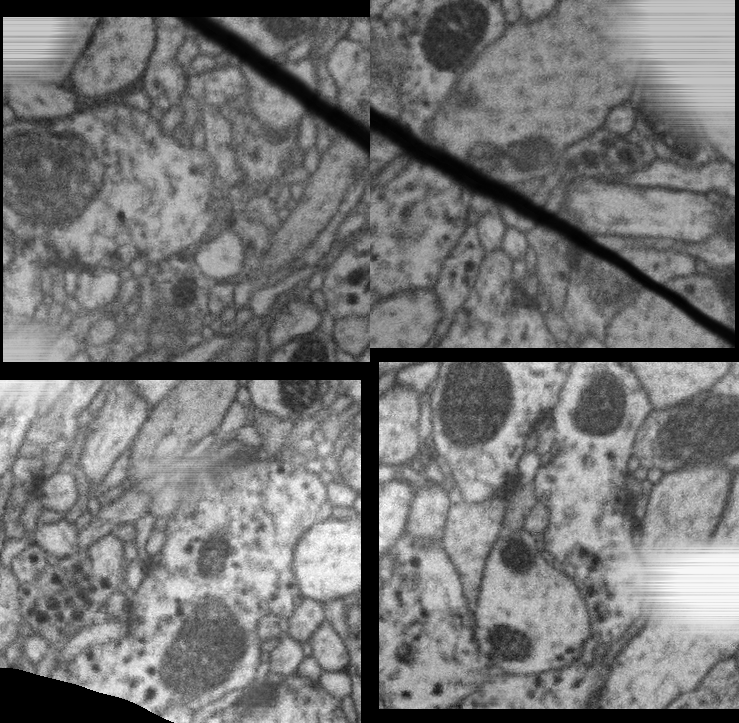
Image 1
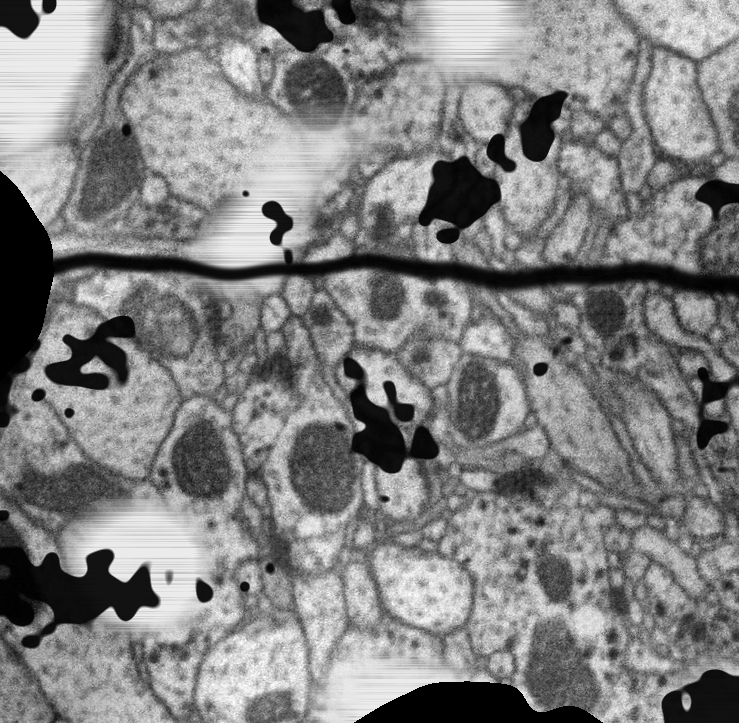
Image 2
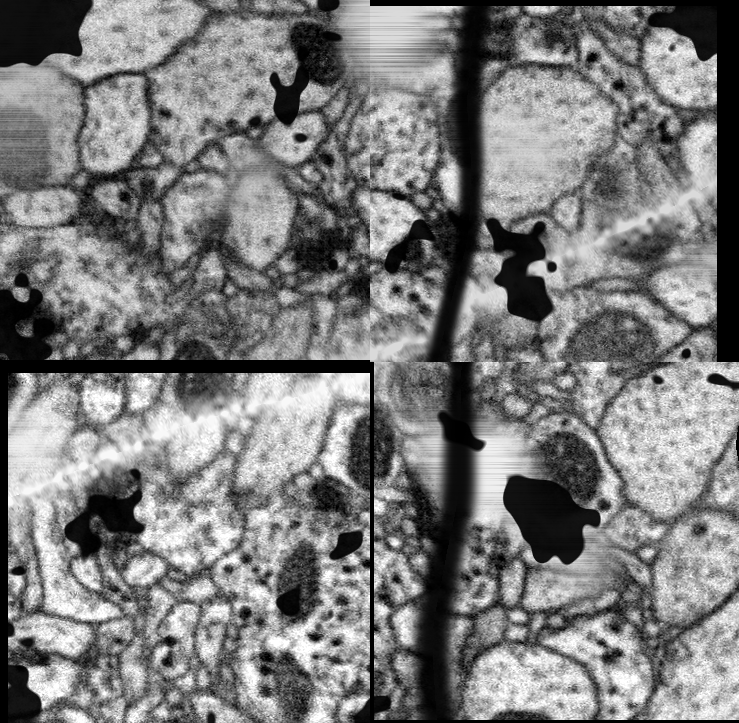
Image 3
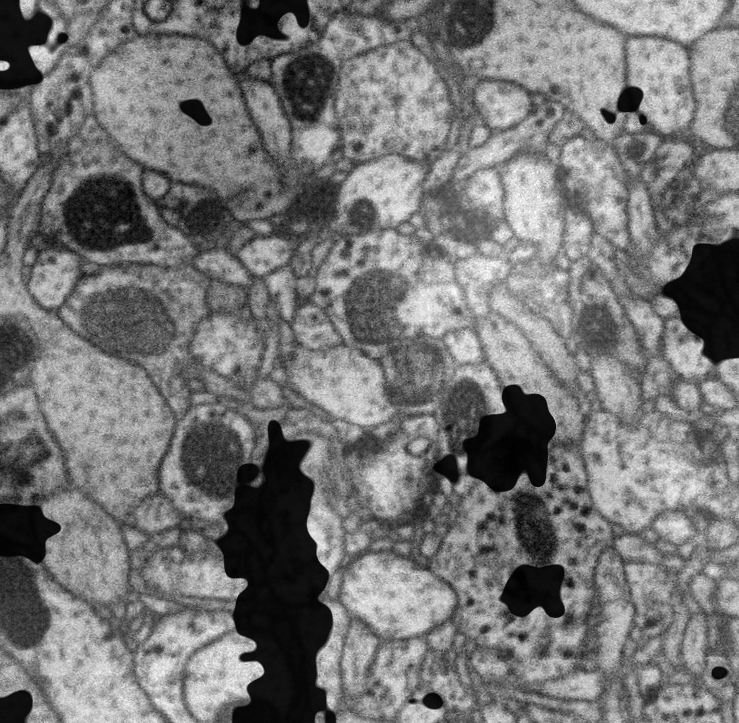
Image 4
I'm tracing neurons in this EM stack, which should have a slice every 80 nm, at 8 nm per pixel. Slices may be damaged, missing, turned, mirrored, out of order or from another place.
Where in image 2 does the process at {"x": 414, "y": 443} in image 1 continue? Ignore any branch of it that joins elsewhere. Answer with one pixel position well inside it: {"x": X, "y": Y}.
{"x": 402, "y": 493}

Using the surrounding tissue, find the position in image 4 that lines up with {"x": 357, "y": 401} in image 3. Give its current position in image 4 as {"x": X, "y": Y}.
{"x": 475, "y": 367}

